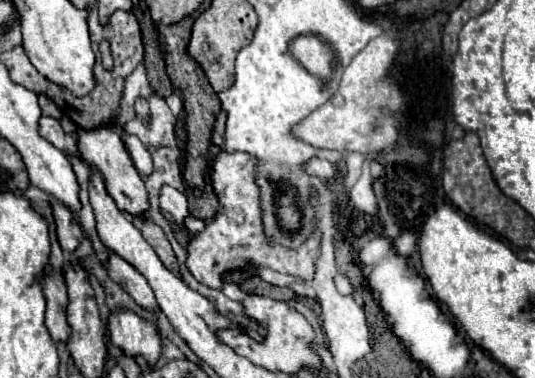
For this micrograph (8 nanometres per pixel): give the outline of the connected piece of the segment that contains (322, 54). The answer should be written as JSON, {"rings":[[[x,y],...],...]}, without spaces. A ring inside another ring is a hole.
{"rings":[[[316,34],[294,38],[290,52],[316,78],[328,78],[334,72],[334,52]]]}

